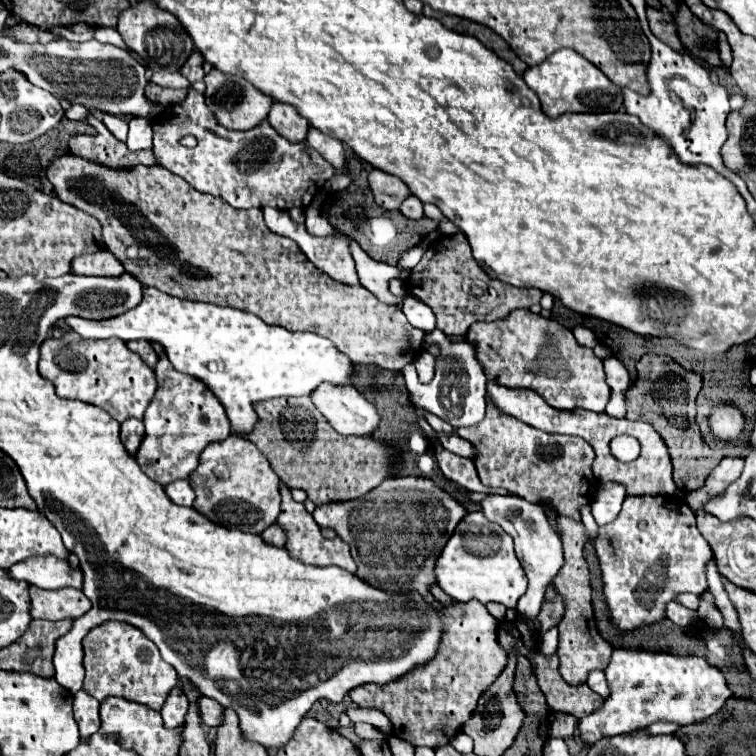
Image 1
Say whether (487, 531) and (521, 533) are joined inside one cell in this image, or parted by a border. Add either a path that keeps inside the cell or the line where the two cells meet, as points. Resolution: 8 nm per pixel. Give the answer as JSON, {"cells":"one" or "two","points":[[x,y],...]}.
{"cells":"two","points":[[482,511],[485,518],[504,528],[509,533],[509,536],[513,538],[514,542]]}

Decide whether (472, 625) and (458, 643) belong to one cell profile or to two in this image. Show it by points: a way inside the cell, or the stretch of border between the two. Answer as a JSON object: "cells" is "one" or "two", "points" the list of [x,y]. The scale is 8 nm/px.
{"cells":"one","points":[[460,632]]}

